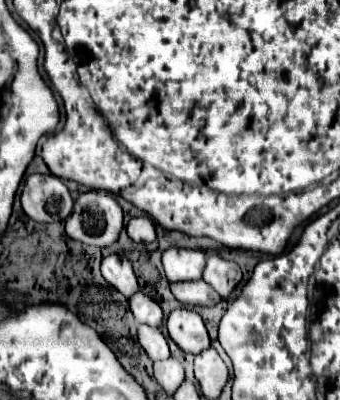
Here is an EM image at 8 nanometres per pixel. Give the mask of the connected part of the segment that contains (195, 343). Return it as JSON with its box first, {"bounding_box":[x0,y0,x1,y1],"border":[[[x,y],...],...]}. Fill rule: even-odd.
{"bounding_box":[167,309,211,353],"border":[[[175,309],[167,317],[167,329],[171,339],[187,353],[201,353],[211,345],[201,315],[193,309]]]}

